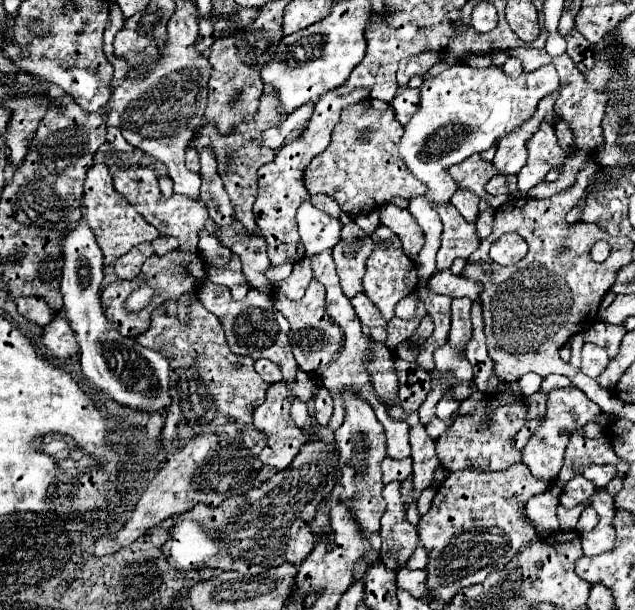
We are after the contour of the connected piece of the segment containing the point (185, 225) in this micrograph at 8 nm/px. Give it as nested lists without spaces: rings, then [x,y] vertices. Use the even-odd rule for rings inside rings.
[[[138,165],[120,167],[118,173],[114,175],[114,187],[128,203],[132,203],[132,207],[150,225],[154,225],[160,231],[160,235],[172,235],[178,239],[182,249],[196,251],[198,231],[206,225],[206,219],[208,219],[208,211],[206,211],[202,201],[194,201],[194,199],[188,199],[184,195],[172,195],[166,199],[158,189],[158,179],[154,177],[154,173],[148,167],[138,167]]]

